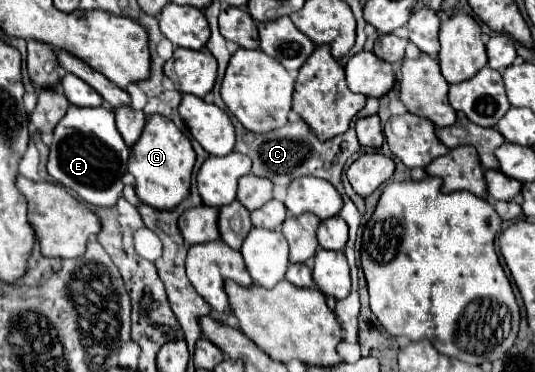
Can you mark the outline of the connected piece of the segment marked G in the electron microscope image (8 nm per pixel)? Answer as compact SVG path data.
M153 115L149 117L141 137L131 147L133 159L129 161L129 173L135 175L137 197L161 211L175 209L187 195L191 187L191 171L195 165L195 151L191 141L175 127L169 117Z

